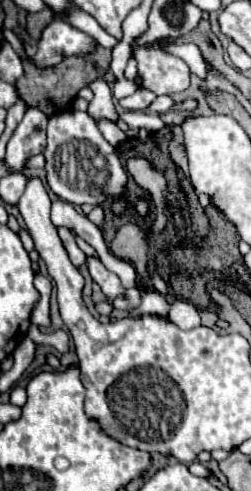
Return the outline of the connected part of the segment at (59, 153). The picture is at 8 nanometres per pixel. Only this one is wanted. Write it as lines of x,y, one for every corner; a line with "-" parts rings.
74,109
70,113
50,117
48,147
44,157
48,185
60,199
72,205
100,205
126,193
126,171
114,149
108,149
108,141
102,137
98,125
86,111

